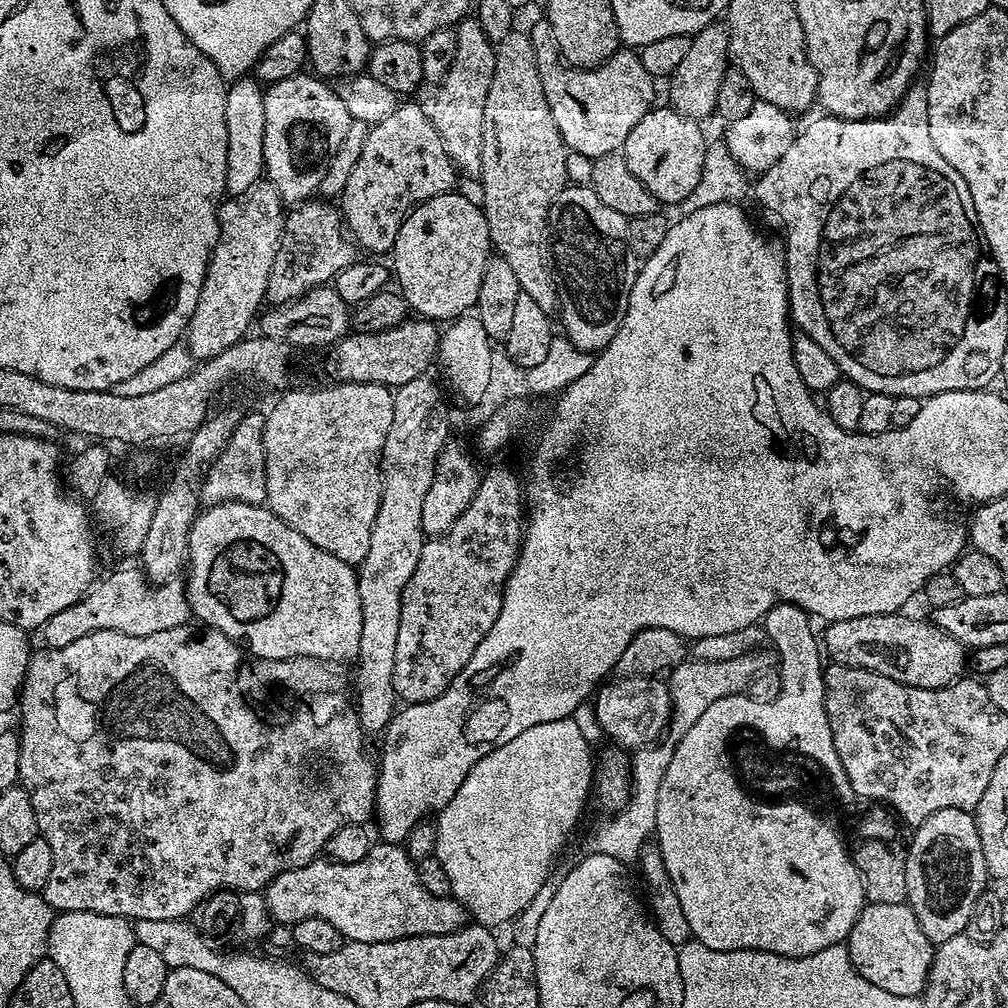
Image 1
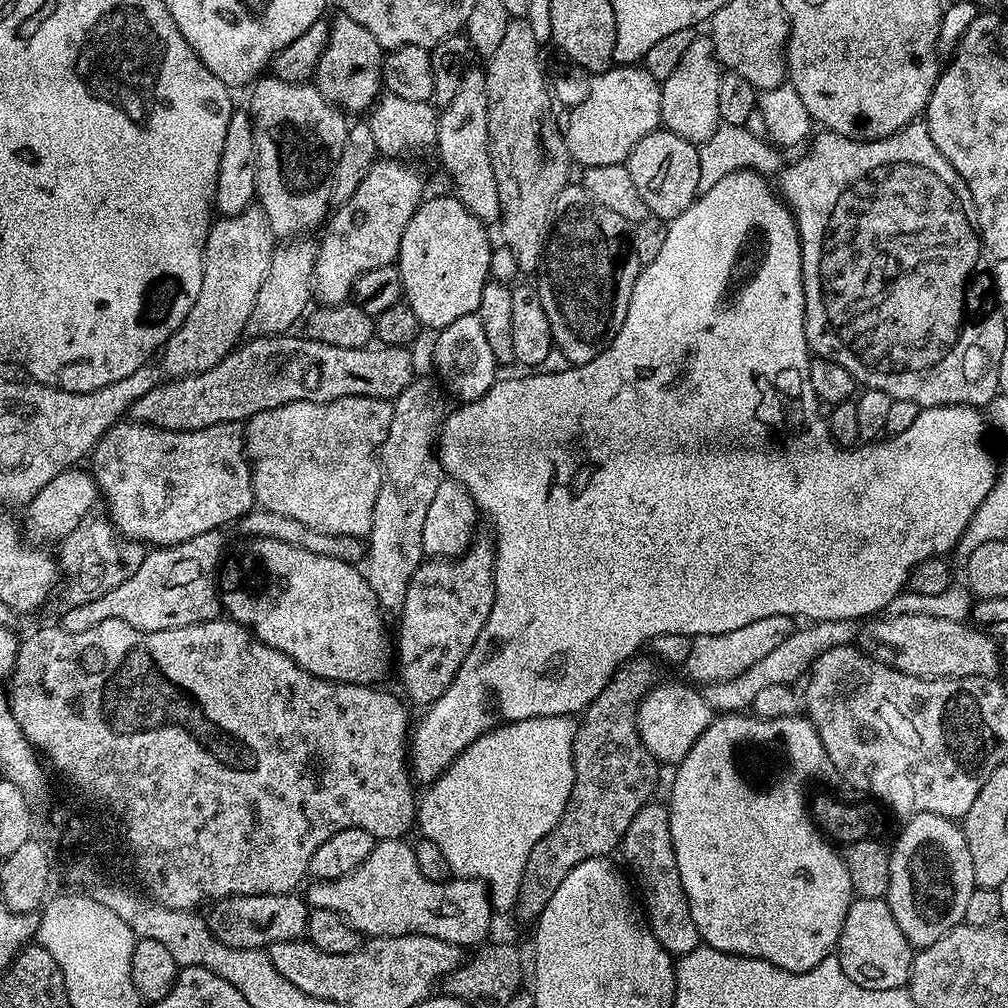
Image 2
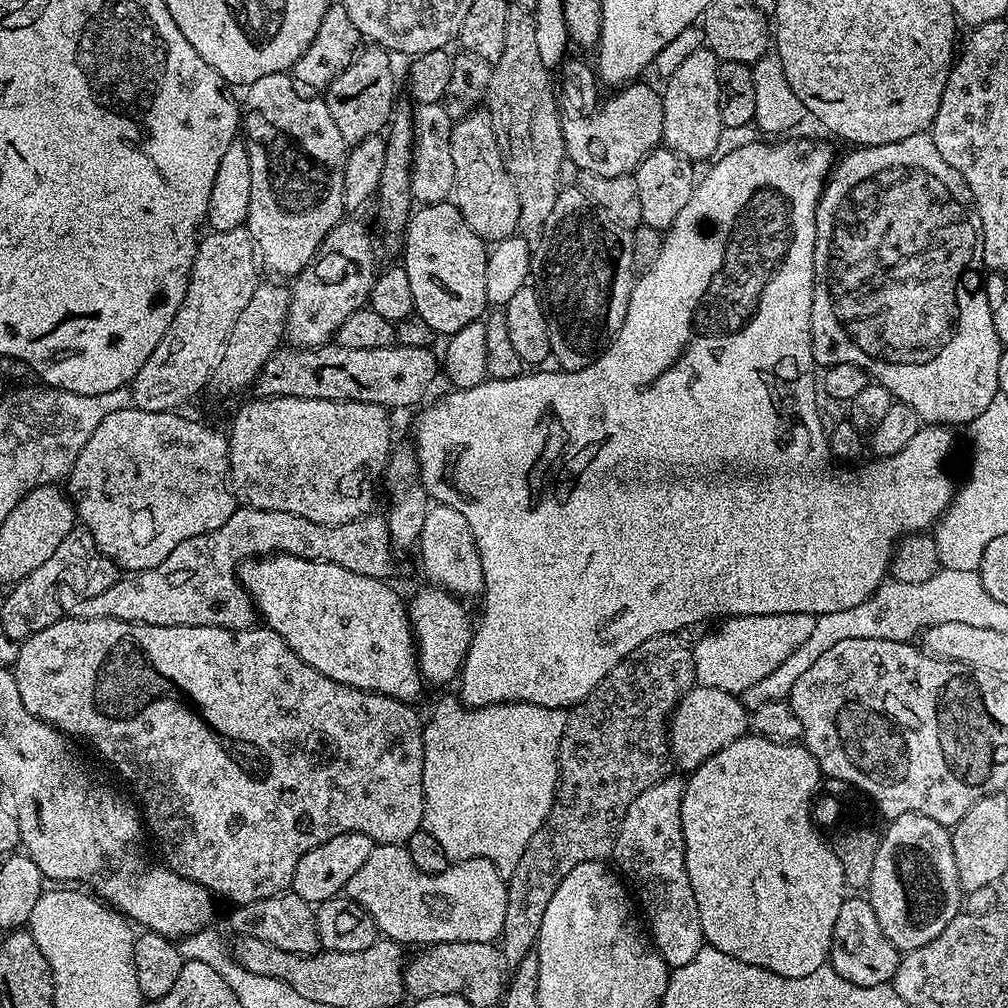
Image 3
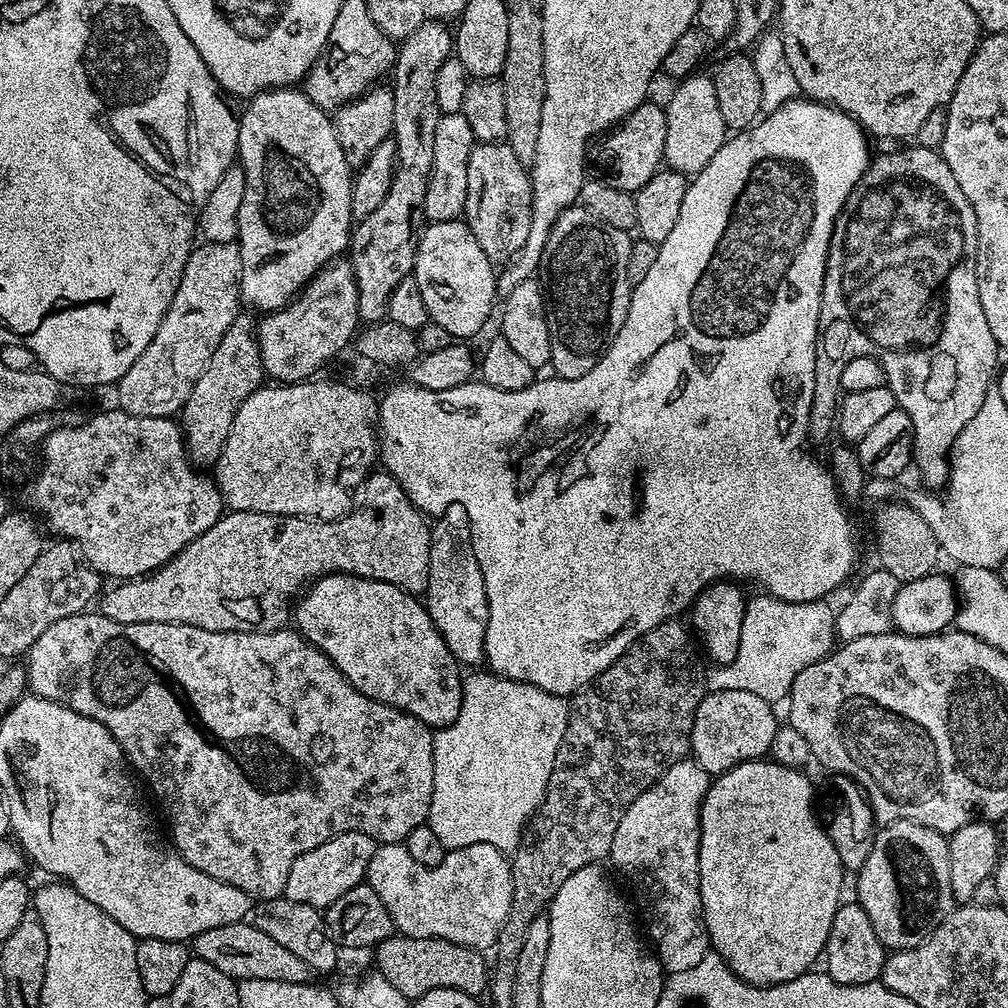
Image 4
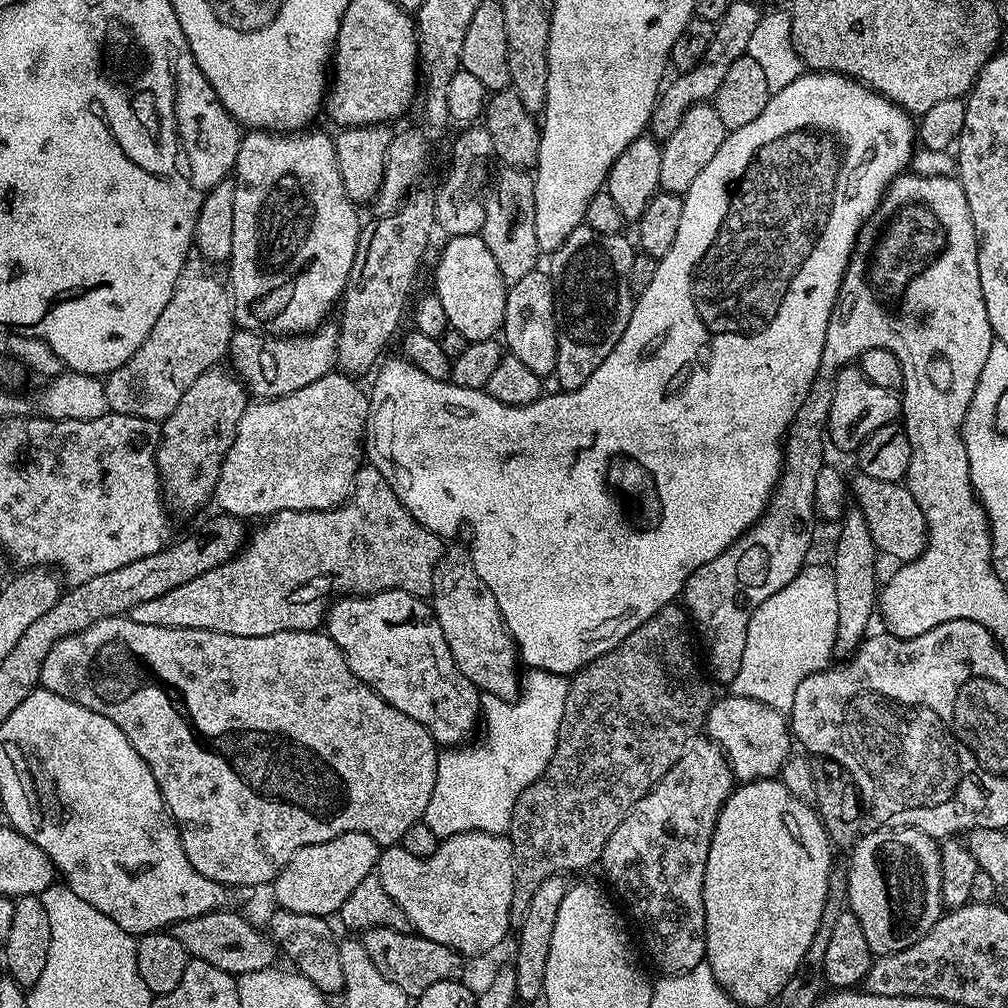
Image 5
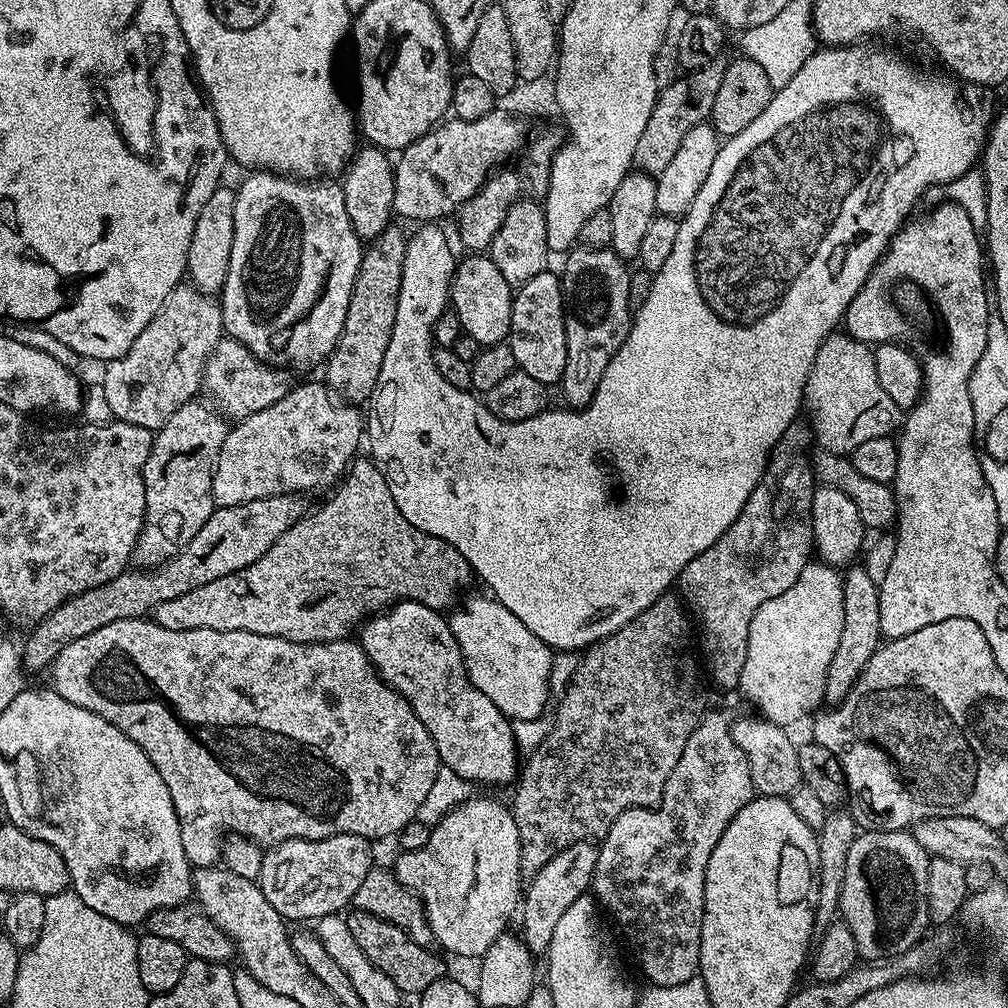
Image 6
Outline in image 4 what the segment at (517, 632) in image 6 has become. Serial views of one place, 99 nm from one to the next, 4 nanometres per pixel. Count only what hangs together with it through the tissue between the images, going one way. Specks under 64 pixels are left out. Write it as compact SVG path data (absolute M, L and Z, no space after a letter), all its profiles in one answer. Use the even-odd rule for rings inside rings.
M452 504L430 528L428 586L422 596L434 626L442 634L452 657L461 665L476 666L484 660L488 599L486 582L472 549L472 527L466 506Z

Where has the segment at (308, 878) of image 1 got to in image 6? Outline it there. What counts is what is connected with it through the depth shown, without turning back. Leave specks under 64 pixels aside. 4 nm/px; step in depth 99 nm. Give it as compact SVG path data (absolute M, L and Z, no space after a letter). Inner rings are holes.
M470 798L450 810L436 824L422 850L400 852L394 871L398 882L406 886L424 903L424 913L432 931L432 939L456 956L480 958L495 940L506 932L508 919L515 917L522 900L520 875L520 839L518 826L507 803Z

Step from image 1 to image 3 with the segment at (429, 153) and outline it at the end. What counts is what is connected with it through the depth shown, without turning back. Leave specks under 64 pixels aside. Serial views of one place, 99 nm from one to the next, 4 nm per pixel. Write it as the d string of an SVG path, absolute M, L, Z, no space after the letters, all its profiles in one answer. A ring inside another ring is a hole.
M345 218L330 230L330 234L320 243L320 248L314 254L314 258L300 271L290 284L292 301L288 307L288 323L286 336L295 347L320 348L329 343L335 337L338 326L346 322L350 314L354 314L368 303L368 295L372 289L372 281L378 275L376 268L376 256L372 253L372 240L368 237L368 228L360 218Z

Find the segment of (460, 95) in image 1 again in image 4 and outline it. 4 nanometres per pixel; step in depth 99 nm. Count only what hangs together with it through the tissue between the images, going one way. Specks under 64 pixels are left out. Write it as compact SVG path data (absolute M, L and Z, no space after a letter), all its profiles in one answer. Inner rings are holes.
M476 142L468 148L468 165L466 166L466 182L468 193L464 203L463 219L468 228L478 238L478 246L486 250L486 254L494 262L507 262L526 246L526 238L532 225L532 177L525 161L514 154L507 142Z

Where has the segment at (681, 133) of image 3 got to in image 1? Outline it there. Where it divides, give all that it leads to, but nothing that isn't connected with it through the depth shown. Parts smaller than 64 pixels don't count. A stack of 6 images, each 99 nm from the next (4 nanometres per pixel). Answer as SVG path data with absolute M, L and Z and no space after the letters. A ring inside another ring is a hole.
M713 22L692 37L692 45L686 58L674 70L668 84L668 96L671 107L689 116L691 120L703 121L703 116L712 116L718 102L718 88L722 86L724 73L730 68L728 51L728 30L723 23Z

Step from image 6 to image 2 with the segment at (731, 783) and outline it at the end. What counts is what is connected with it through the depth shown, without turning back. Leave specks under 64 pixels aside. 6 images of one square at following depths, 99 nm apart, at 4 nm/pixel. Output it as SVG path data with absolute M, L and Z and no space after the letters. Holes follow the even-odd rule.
M649 802L634 814L634 822L626 830L621 840L619 851L624 852L624 860L628 863L627 871L632 871L631 879L636 879L635 887L640 887L642 908L646 913L646 923L651 928L654 938L674 958L690 954L690 950L701 947L698 926L694 926L694 918L690 918L690 906L686 890L682 890L682 878L678 874L678 866L674 858L674 842L670 838L670 818L668 809L663 803Z

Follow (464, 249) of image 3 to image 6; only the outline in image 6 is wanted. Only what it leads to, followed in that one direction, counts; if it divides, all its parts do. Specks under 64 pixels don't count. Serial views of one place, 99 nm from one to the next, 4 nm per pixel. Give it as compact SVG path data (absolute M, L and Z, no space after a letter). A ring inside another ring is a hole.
M468 254L465 257L457 263L450 289L450 304L458 314L460 327L470 338L478 338L481 346L505 343L510 330L513 285L502 278L502 270L494 266L491 255Z

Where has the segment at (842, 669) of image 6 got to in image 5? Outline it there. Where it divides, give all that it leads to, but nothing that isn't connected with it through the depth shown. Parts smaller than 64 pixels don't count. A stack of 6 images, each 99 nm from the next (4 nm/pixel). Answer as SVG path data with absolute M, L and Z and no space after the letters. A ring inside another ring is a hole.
M855 506L843 509L838 520L840 533L836 536L836 549L832 552L830 567L834 574L834 594L838 601L838 630L836 631L835 655L847 658L864 643L869 635L868 627L878 608L878 583L876 584L876 543L870 538L866 518Z

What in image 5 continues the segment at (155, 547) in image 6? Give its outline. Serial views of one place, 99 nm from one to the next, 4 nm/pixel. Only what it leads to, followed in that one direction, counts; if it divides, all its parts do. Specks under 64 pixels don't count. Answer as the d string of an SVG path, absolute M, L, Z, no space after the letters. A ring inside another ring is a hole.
M213 366L194 378L174 414L164 419L160 445L156 447L156 472L160 476L163 499L173 509L192 512L213 499L220 467L249 403L250 393L235 371L228 366Z

